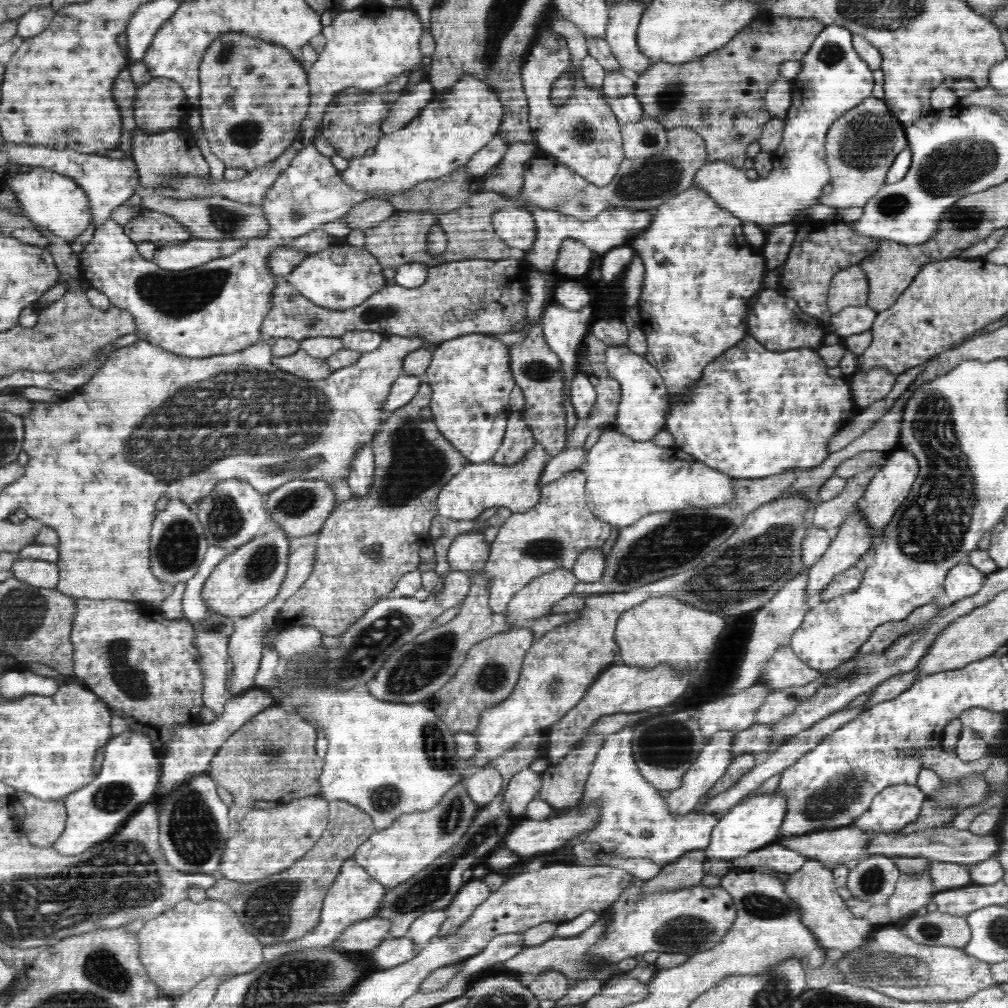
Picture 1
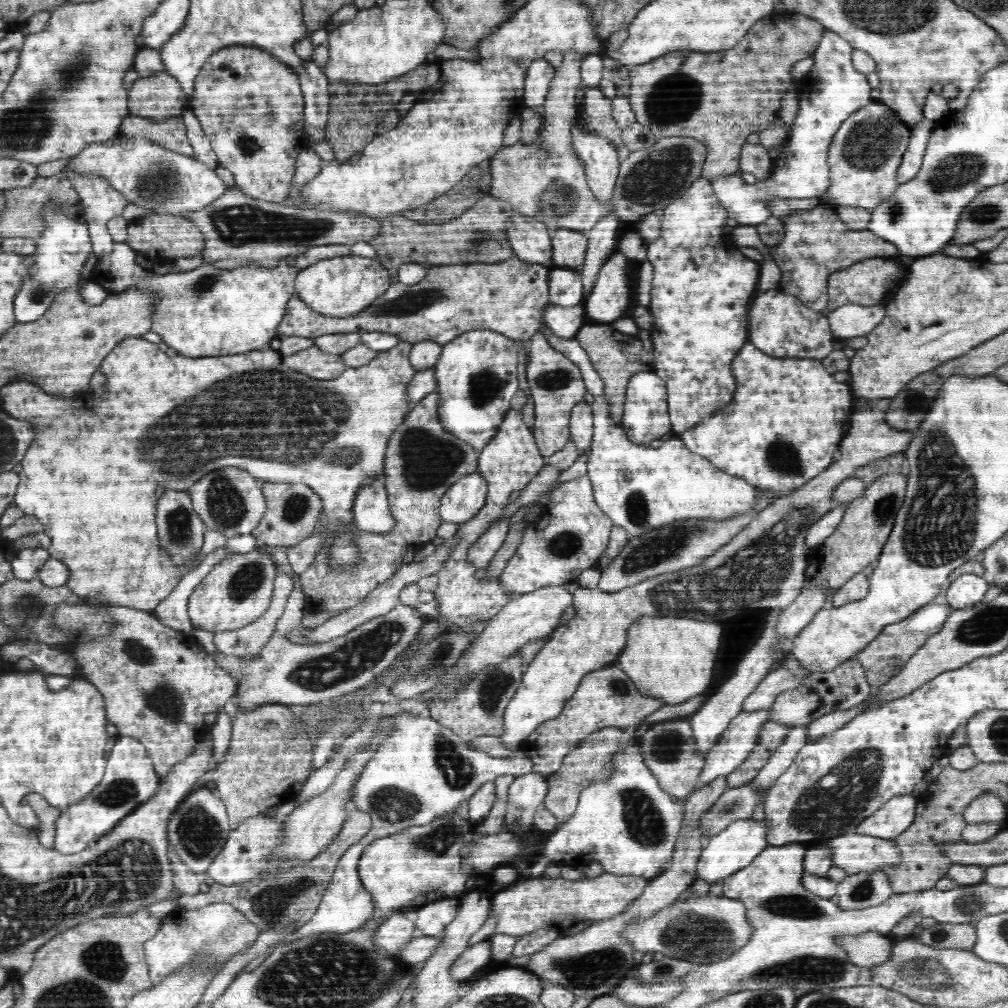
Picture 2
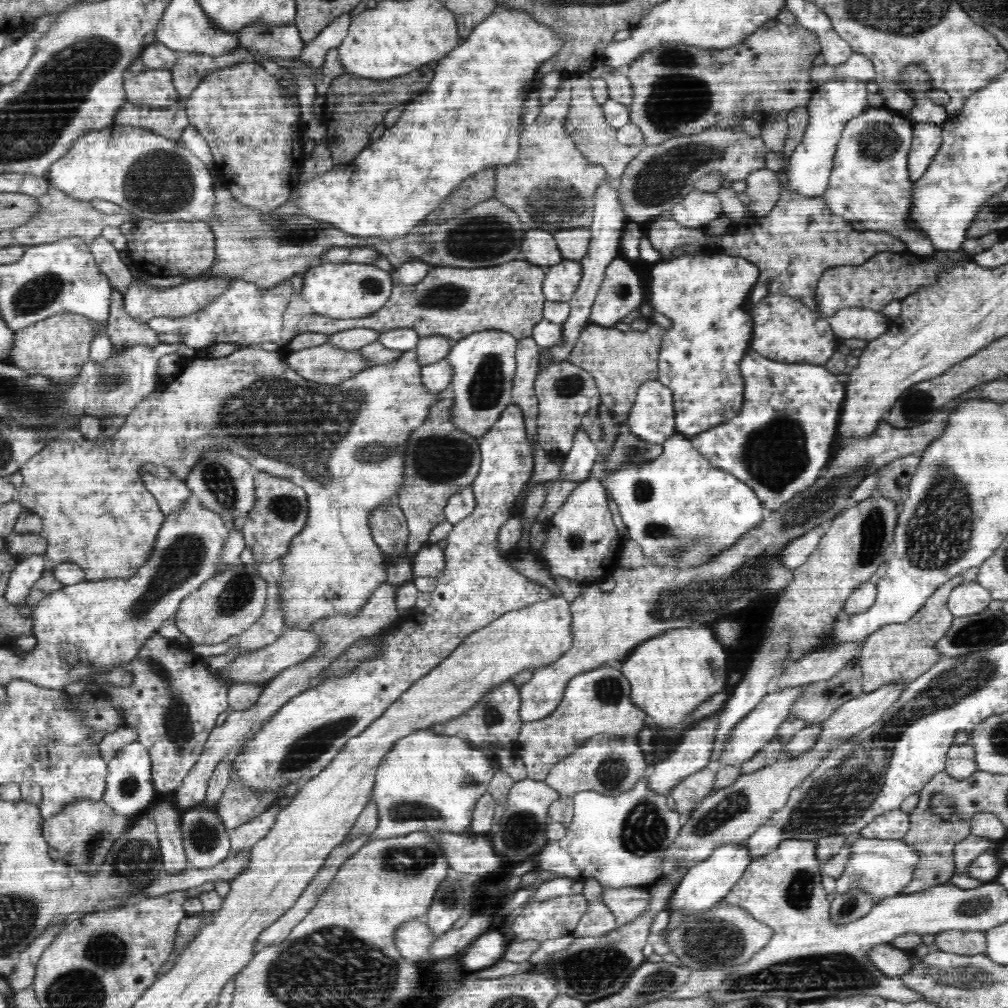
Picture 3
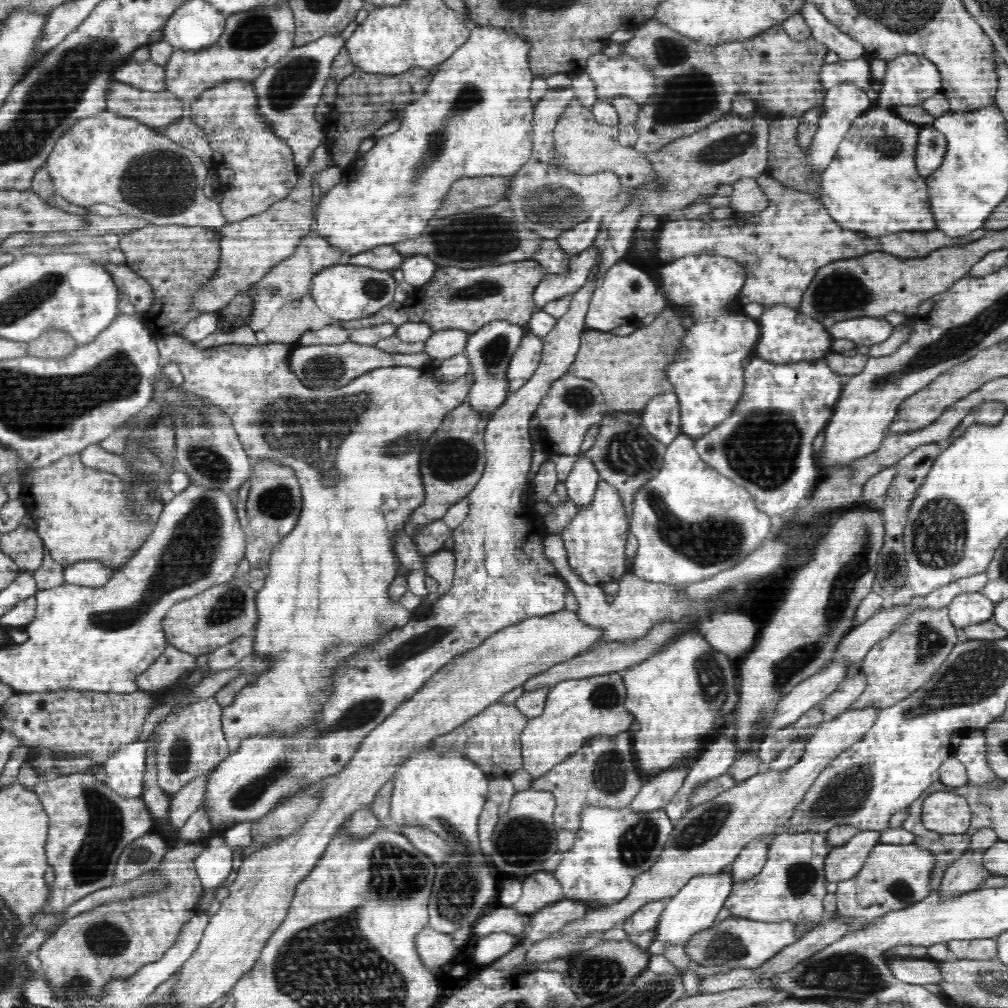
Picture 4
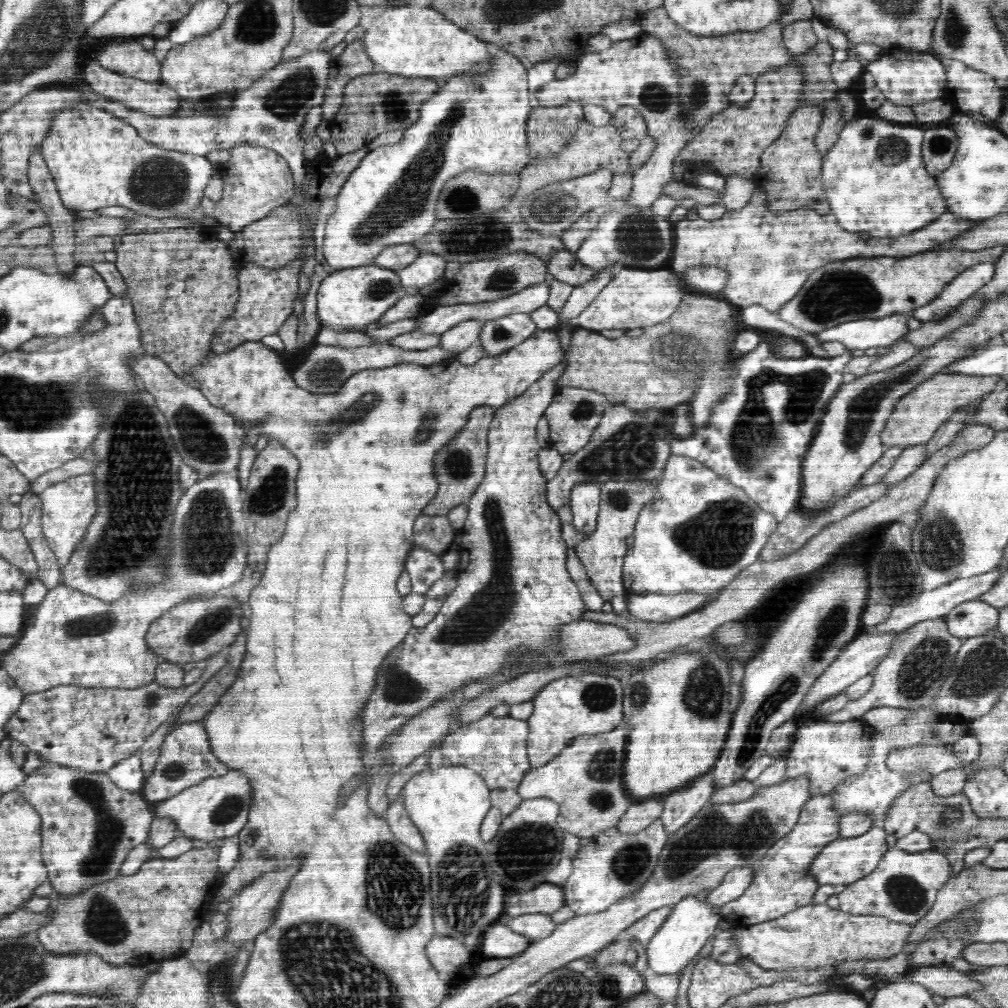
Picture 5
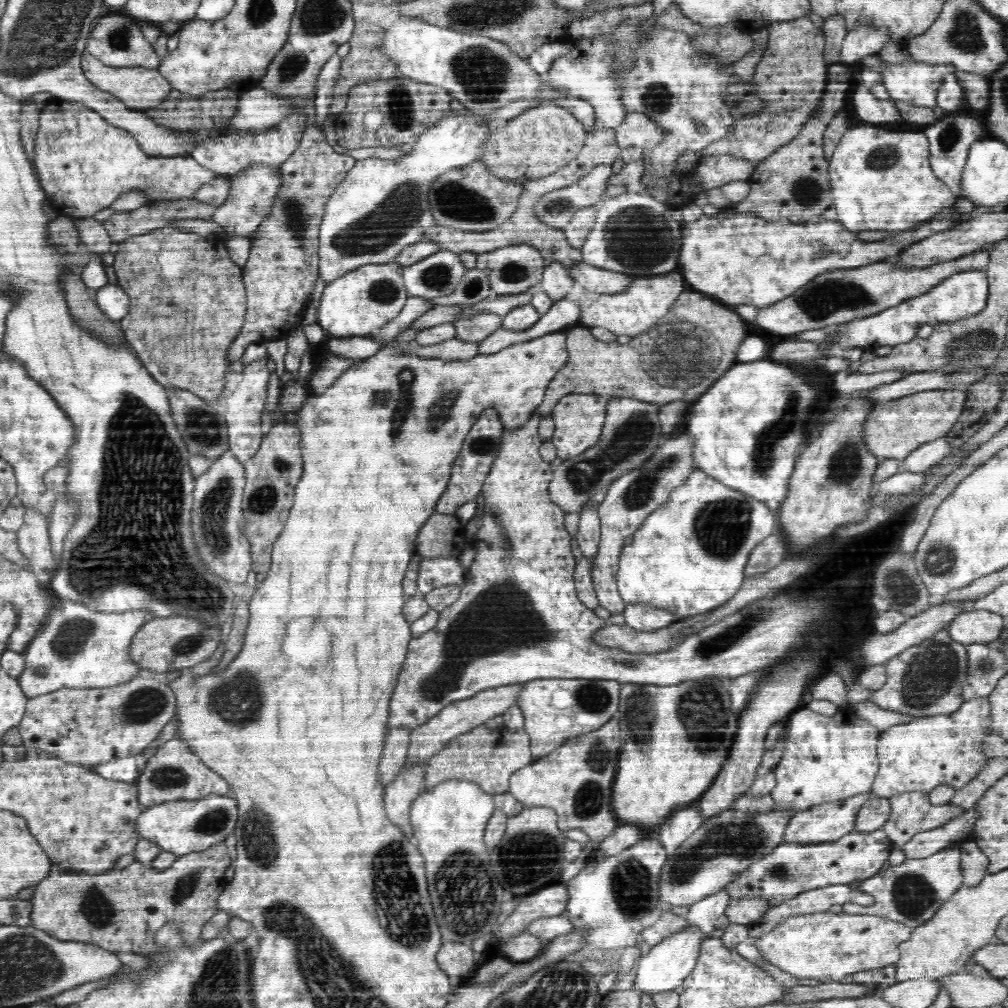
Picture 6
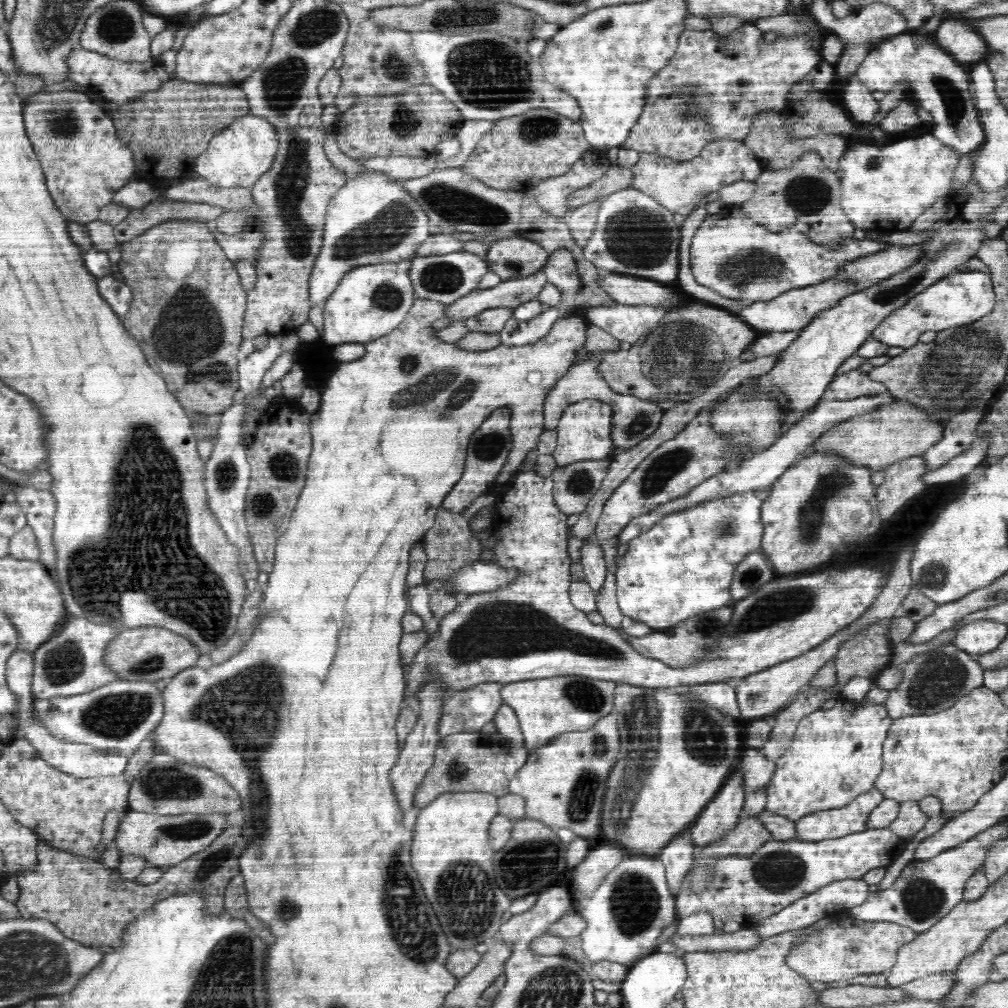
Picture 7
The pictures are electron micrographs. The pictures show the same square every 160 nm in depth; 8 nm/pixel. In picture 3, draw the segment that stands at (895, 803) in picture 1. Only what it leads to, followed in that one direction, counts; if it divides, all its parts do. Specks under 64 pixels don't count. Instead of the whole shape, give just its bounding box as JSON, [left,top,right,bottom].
[860,809,910,840]

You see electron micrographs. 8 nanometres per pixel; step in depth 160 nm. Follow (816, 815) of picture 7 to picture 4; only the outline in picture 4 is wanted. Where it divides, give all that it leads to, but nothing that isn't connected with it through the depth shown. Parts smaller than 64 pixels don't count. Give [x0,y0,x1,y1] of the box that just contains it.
[725,832,833,926]

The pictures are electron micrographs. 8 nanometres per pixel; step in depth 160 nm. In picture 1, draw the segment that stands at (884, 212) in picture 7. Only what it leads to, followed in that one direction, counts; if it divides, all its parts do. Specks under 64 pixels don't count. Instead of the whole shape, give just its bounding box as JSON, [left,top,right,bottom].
[820,97,908,208]

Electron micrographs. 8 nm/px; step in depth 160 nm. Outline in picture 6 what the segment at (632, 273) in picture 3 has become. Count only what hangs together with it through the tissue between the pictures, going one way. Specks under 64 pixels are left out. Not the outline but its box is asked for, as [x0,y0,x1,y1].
[580,270,684,337]

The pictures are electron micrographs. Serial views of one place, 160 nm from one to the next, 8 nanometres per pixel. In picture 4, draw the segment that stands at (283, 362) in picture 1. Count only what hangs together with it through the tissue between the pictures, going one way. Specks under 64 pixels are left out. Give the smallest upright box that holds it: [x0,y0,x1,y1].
[290,342,434,389]

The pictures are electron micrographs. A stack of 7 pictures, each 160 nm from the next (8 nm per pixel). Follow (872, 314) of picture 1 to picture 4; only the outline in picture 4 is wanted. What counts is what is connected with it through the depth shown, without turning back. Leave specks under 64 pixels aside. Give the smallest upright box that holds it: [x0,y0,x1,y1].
[830,316,894,347]

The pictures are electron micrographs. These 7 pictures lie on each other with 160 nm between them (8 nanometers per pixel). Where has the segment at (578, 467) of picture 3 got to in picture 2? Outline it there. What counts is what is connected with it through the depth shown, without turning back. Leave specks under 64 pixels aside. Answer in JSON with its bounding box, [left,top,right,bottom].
[569,400,593,454]

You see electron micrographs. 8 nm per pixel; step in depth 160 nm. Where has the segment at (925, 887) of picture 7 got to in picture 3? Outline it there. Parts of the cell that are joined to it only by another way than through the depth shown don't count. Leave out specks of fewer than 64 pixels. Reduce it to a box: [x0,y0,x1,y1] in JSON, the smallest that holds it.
[836,836,920,905]

